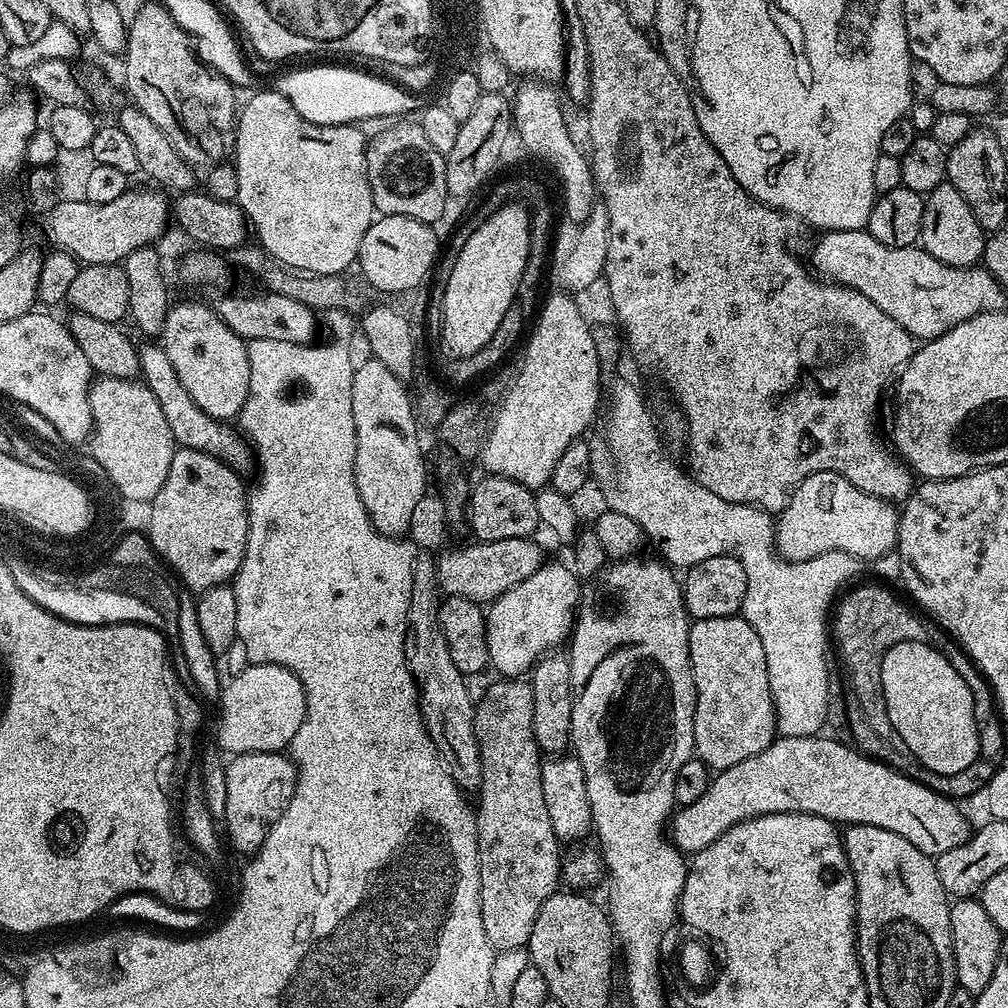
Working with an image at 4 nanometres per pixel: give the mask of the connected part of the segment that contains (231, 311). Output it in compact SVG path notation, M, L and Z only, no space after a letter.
M265 291L263 295L220 296L216 301L211 301L210 306L220 315L222 322L226 322L226 326L230 326L230 330L234 330L234 334L241 336L246 342L249 340L277 340L278 342L311 344L317 339L316 320L318 324L318 316L313 309L303 305L302 302L296 302L293 298L283 297L282 294Z

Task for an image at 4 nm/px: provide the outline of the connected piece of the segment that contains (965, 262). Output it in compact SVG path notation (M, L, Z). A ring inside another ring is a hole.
M945 182L927 193L918 241L925 252L938 258L938 262L946 262L946 266L971 268L983 257L985 239L986 233L978 218L974 218L974 210L970 210L966 198L958 194L954 185Z

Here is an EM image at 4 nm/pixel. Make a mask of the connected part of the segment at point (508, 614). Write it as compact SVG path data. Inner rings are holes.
M545 563L537 572L530 574L526 582L491 601L489 608L492 609L486 612L488 659L491 667L500 671L501 677L516 678L527 673L541 656L569 639L582 588L573 569L564 564Z

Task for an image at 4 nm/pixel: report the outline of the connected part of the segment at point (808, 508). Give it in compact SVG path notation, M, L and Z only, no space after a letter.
M815 472L793 488L775 526L776 551L785 560L809 560L827 552L845 552L864 562L879 561L897 547L900 518L895 503L858 490L837 472Z

